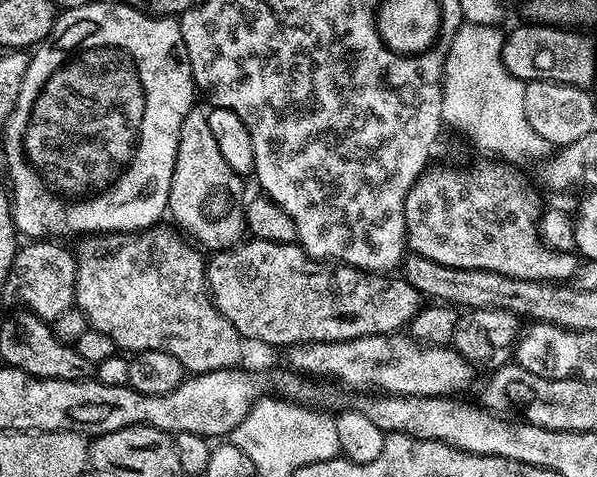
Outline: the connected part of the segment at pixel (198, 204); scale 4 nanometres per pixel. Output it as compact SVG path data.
M199 108L190 109L181 123L167 207L169 217L188 238L196 237L191 239L204 250L222 251L231 248L245 233L244 178L225 163L213 140L213 131L209 131L208 110Z

